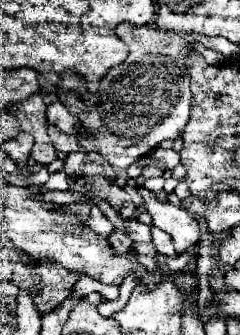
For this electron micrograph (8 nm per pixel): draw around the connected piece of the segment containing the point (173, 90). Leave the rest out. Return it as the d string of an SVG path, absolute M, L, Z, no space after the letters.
M119 24L117 36L127 44L129 56L123 64L113 66L99 82L99 90L89 94L84 84L73 92L63 93L62 81L74 75L67 71L59 82L59 99L73 112L87 132L87 140L79 144L83 150L97 150L109 160L117 174L117 184L125 188L127 168L141 156L147 156L165 140L179 140L191 112L191 86L185 56L189 54L187 42L177 32L165 32L151 26Z

